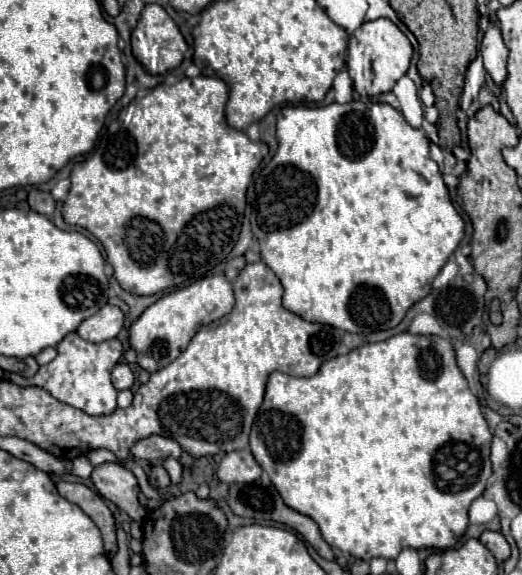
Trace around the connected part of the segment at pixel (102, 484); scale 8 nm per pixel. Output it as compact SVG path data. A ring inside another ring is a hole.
M105 462L95 466L91 482L95 484L95 488L103 498L119 506L123 512L127 512L131 520L141 522L147 516L147 512L137 502L139 486L131 470L123 468L117 462Z

